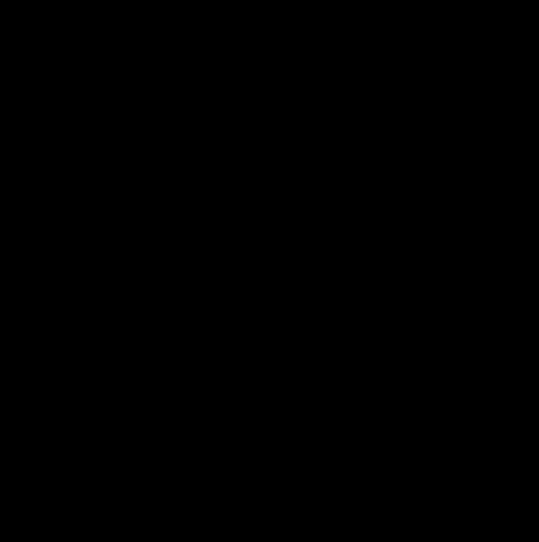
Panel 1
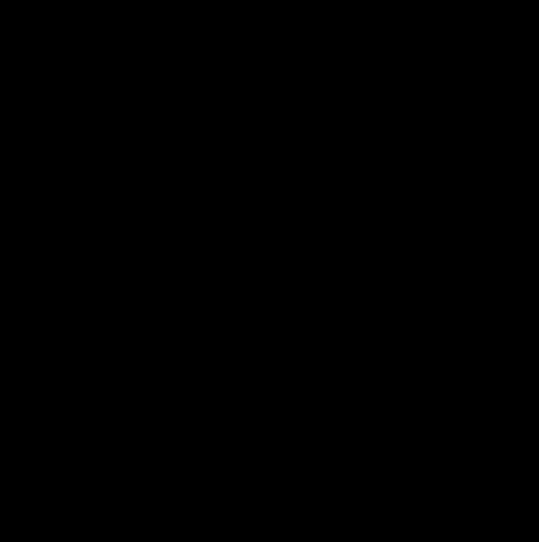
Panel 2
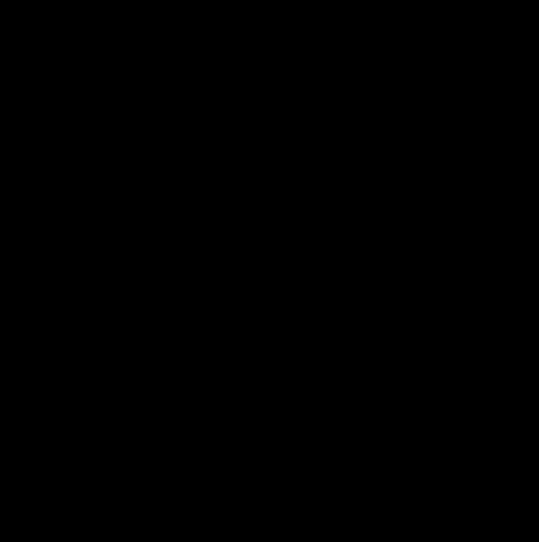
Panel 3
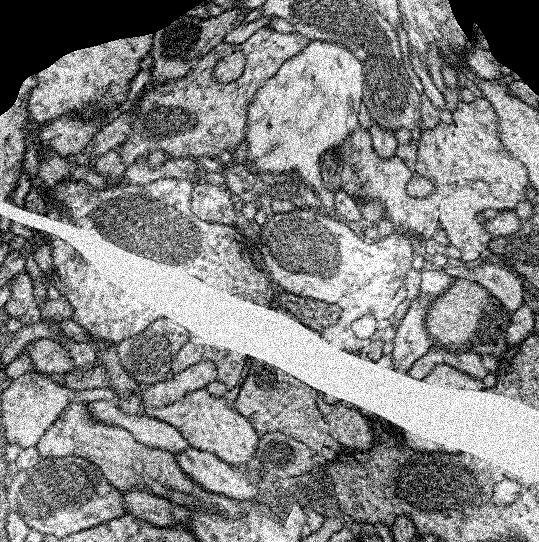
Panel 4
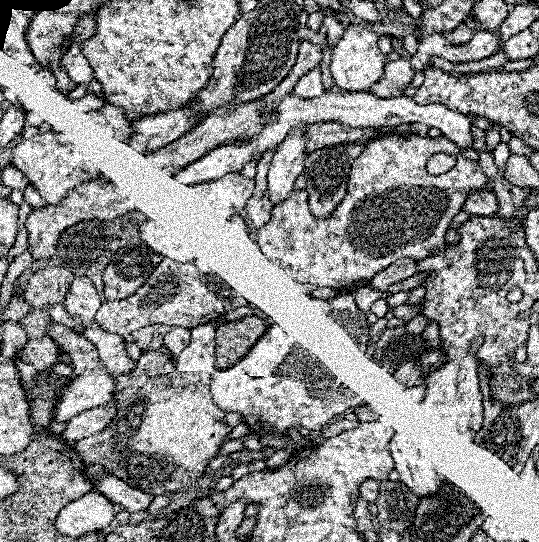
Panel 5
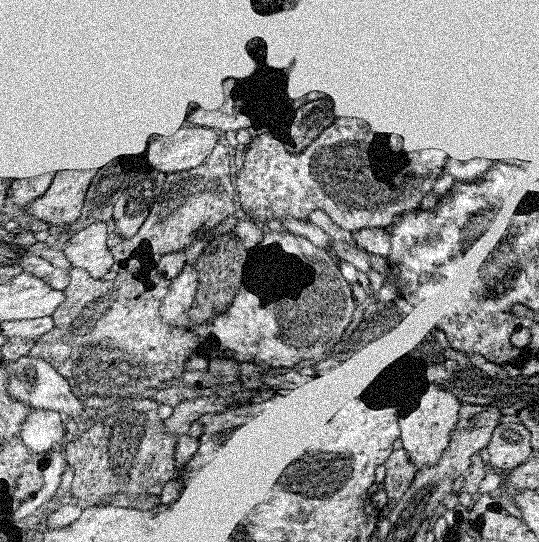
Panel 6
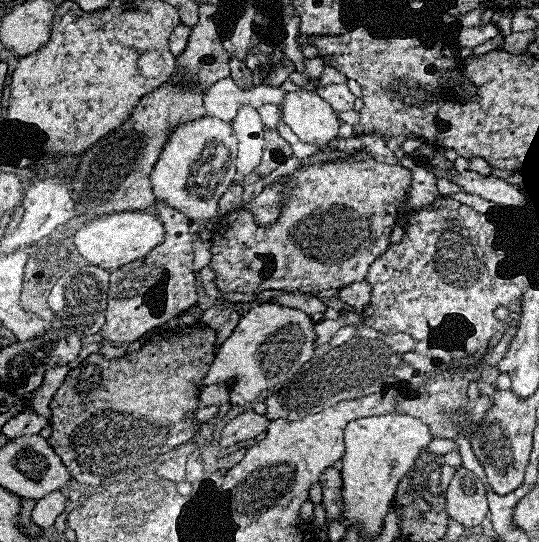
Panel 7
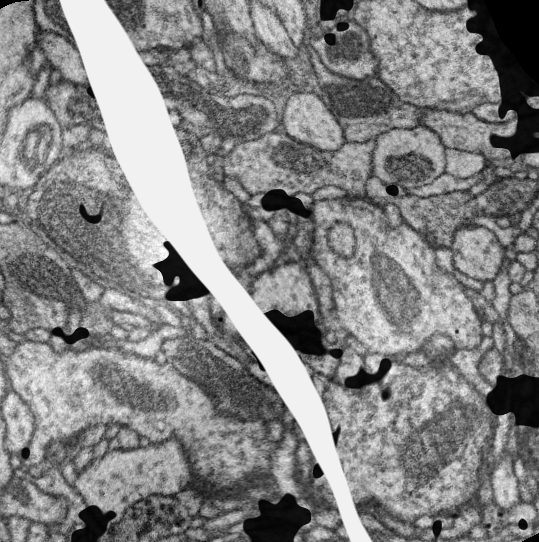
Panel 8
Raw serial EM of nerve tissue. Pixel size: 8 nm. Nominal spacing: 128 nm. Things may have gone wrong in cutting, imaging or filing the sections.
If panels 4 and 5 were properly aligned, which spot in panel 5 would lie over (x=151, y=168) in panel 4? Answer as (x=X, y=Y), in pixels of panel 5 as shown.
(x=462, y=243)

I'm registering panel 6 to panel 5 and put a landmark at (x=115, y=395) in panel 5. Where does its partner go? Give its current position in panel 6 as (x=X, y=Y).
(x=62, y=309)

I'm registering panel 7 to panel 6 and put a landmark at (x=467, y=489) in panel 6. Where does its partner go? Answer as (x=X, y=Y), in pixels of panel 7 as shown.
(x=424, y=541)

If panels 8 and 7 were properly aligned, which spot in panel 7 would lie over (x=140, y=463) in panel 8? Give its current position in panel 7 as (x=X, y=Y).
(x=360, y=472)

